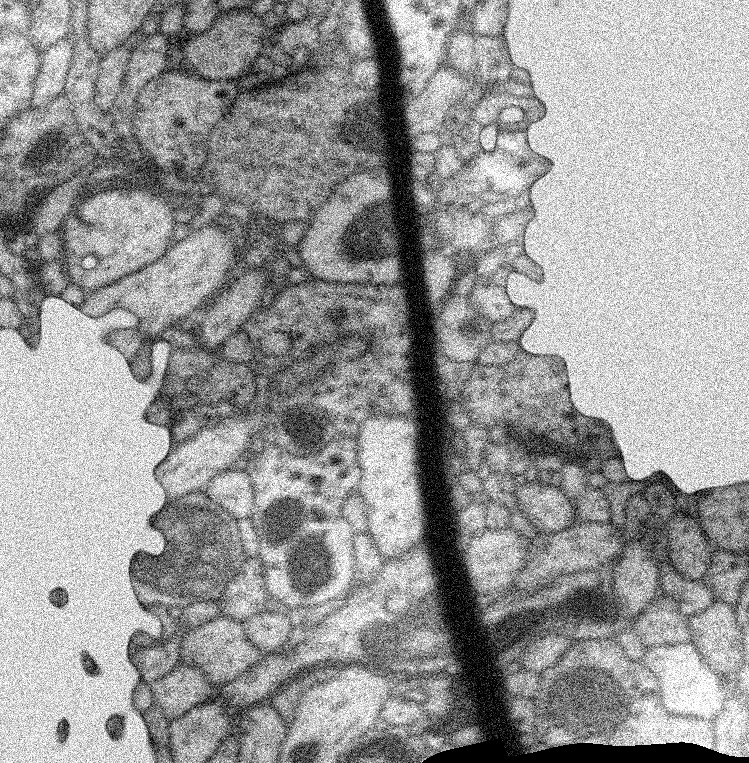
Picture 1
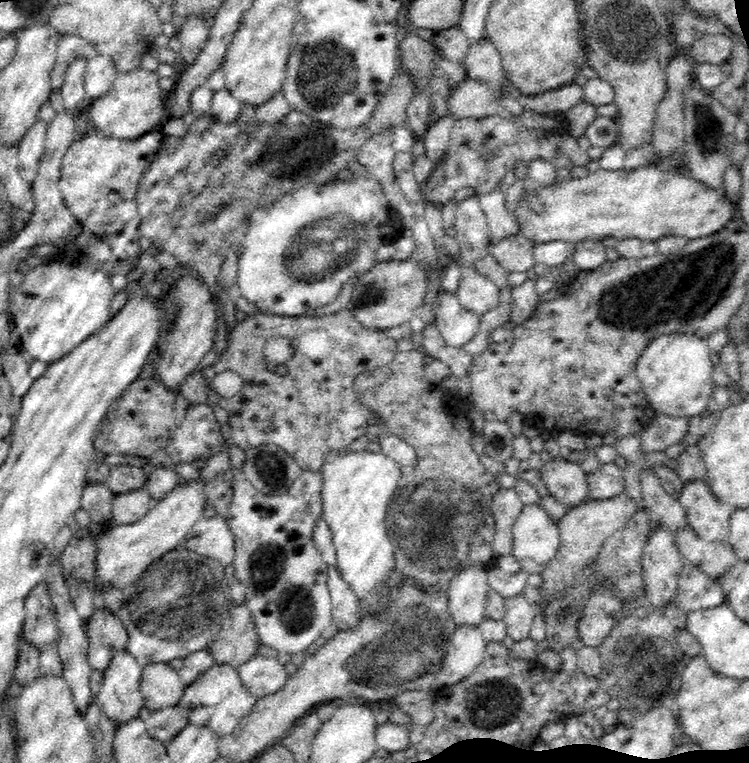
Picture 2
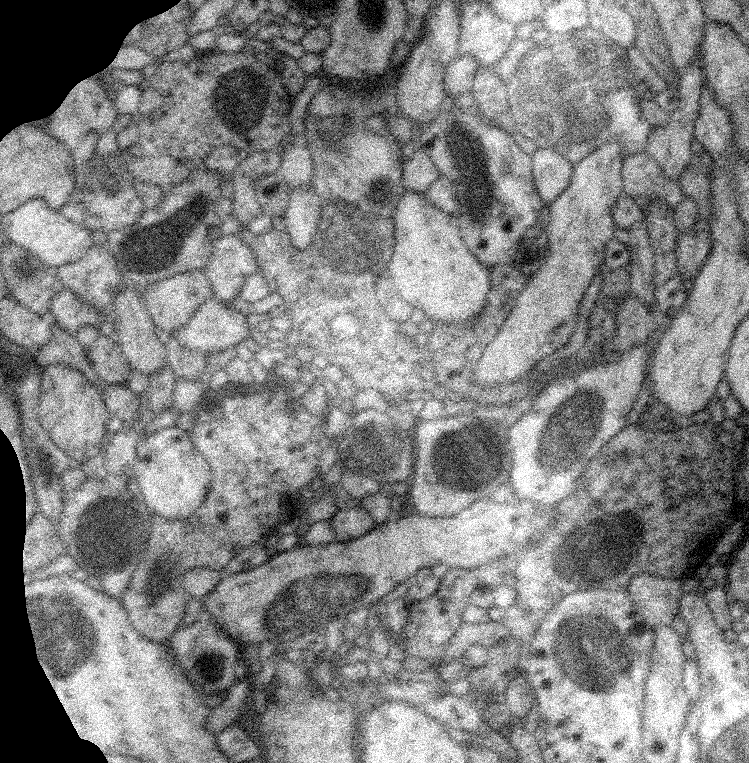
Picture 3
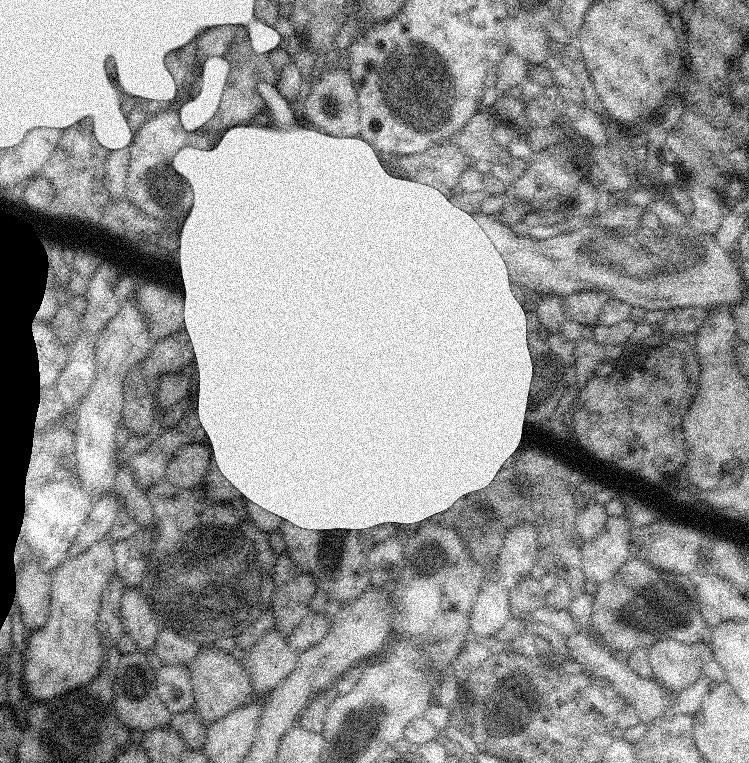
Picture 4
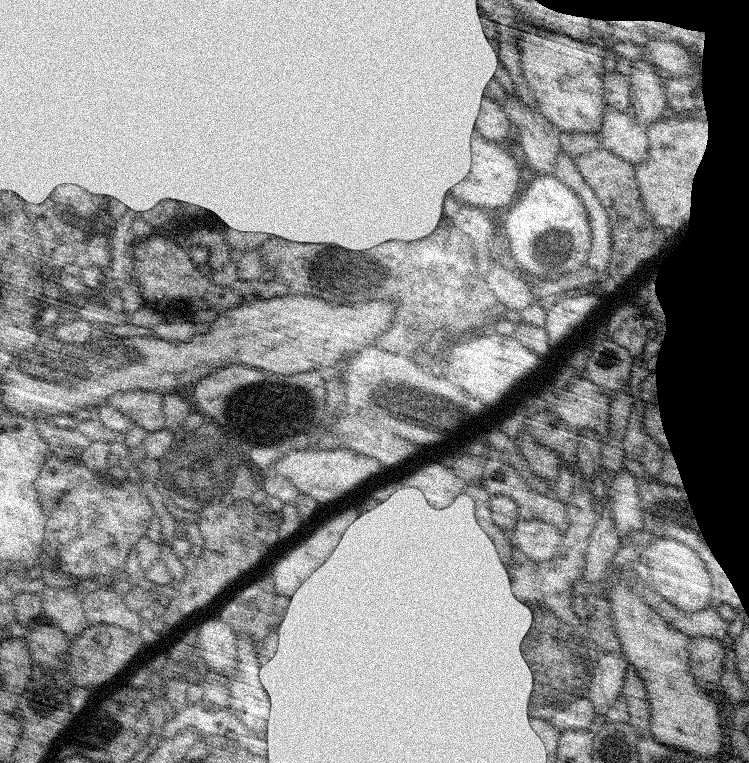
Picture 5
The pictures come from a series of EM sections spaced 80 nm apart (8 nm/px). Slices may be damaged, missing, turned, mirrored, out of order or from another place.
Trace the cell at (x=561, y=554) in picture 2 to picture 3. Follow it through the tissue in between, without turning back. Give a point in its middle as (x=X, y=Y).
(x=169, y=302)

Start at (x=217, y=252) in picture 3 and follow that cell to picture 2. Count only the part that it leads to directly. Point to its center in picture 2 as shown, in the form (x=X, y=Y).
(x=535, y=534)

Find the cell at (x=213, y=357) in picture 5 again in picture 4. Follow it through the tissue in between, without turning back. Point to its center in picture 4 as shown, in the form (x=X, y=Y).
(x=670, y=267)

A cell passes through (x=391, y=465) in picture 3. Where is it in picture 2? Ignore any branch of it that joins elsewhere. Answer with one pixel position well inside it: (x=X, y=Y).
(x=459, y=326)

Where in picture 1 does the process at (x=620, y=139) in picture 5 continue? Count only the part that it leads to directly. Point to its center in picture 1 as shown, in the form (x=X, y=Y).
(x=57, y=60)

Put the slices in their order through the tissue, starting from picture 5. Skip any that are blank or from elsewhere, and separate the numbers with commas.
5, 4, 3, 1, 2

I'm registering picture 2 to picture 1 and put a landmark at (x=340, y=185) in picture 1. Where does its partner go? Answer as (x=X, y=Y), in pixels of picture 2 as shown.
(x=260, y=220)

